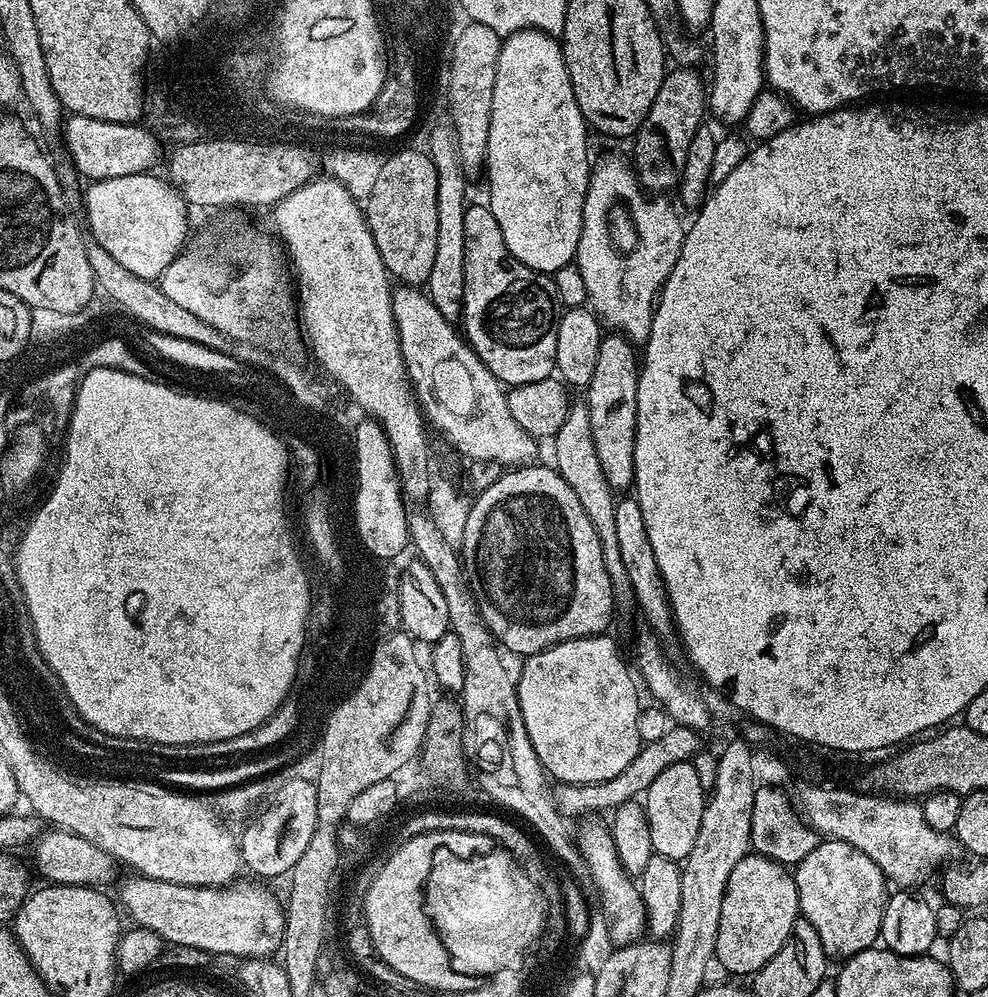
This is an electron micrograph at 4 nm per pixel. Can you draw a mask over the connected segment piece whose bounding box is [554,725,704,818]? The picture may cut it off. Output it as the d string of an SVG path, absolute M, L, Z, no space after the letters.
M673 725L671 729L666 731L662 736L658 737L656 740L648 743L648 741L641 747L639 754L637 754L625 770L622 773L615 775L614 778L608 779L604 783L598 784L562 784L557 783L554 788L554 797L556 800L556 807L564 814L565 817L572 818L576 816L579 812L588 812L584 814L600 814L600 812L605 810L605 812L610 812L613 808L617 808L622 802L630 801L632 799L637 799L640 795L647 793L647 790L659 774L662 774L663 770L666 770L667 766L676 765L678 762L691 761L692 757L698 753L703 747L701 733L696 730L690 729L690 727Z

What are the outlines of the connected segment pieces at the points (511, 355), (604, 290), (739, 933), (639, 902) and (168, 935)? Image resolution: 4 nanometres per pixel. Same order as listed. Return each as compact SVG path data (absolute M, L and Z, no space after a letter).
M469 203L464 210L466 230L466 286L464 287L464 310L462 313L463 335L471 344L478 358L505 386L526 382L542 382L556 372L556 347L558 346L558 322L562 305L551 275L536 272L530 266L518 262L502 238L502 230L488 209L487 203Z
M608 156L605 160L595 161L592 177L588 180L588 189L586 190L586 202L584 203L584 213L582 214L582 234L578 238L578 250L576 251L575 263L578 270L582 270L582 278L586 281L586 294L588 295L588 304L593 312L600 318L601 325L610 327L621 336L627 336L633 342L647 341L652 325L652 316L656 312L656 302L661 288L664 287L668 280L670 270L674 270L674 262L678 262L678 254L682 250L684 233L686 231L685 221L680 221L680 216L667 204L667 199L653 198L649 193L644 191L640 184L640 179L636 177L636 169L631 163L619 160L616 156Z
M749 854L730 870L726 894L722 898L722 916L718 918L718 942L715 959L736 976L751 977L792 936L792 927L800 916L795 875L785 865L765 856Z
M588 818L580 829L575 829L574 843L579 849L583 867L592 875L592 884L600 895L600 904L608 915L608 936L613 945L635 944L645 935L647 912L644 909L642 894L637 881L624 871L614 846L614 838L607 823L599 824L599 819Z
M139 874L133 875L131 878L133 880L126 881L120 888L119 907L123 909L126 916L126 911L128 911L133 925L154 930L154 934L158 934L168 944L197 947L210 952L216 958L219 956L272 958L281 951L284 943L284 908L281 901L279 904L260 885L263 883L240 884L241 882L233 882L218 888L199 888L189 884L171 884L161 880L149 880L148 877Z

